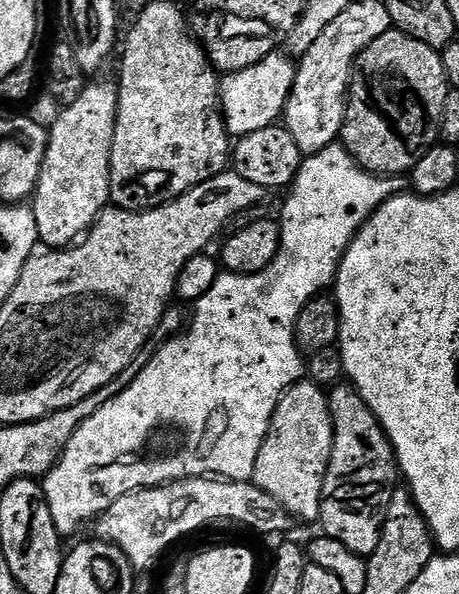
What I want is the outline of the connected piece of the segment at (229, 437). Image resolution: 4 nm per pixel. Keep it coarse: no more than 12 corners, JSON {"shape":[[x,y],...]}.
{"shape":[[311,157],[265,272],[221,271],[42,487],[61,537],[251,481],[298,314],[407,175]]}

